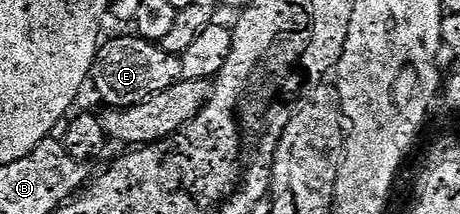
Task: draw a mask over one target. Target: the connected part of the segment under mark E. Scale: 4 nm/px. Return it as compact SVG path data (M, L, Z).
M133 38L103 42L98 48L98 56L94 58L92 87L94 83L107 108L134 107L183 80L182 60L177 54L170 54L147 39Z

